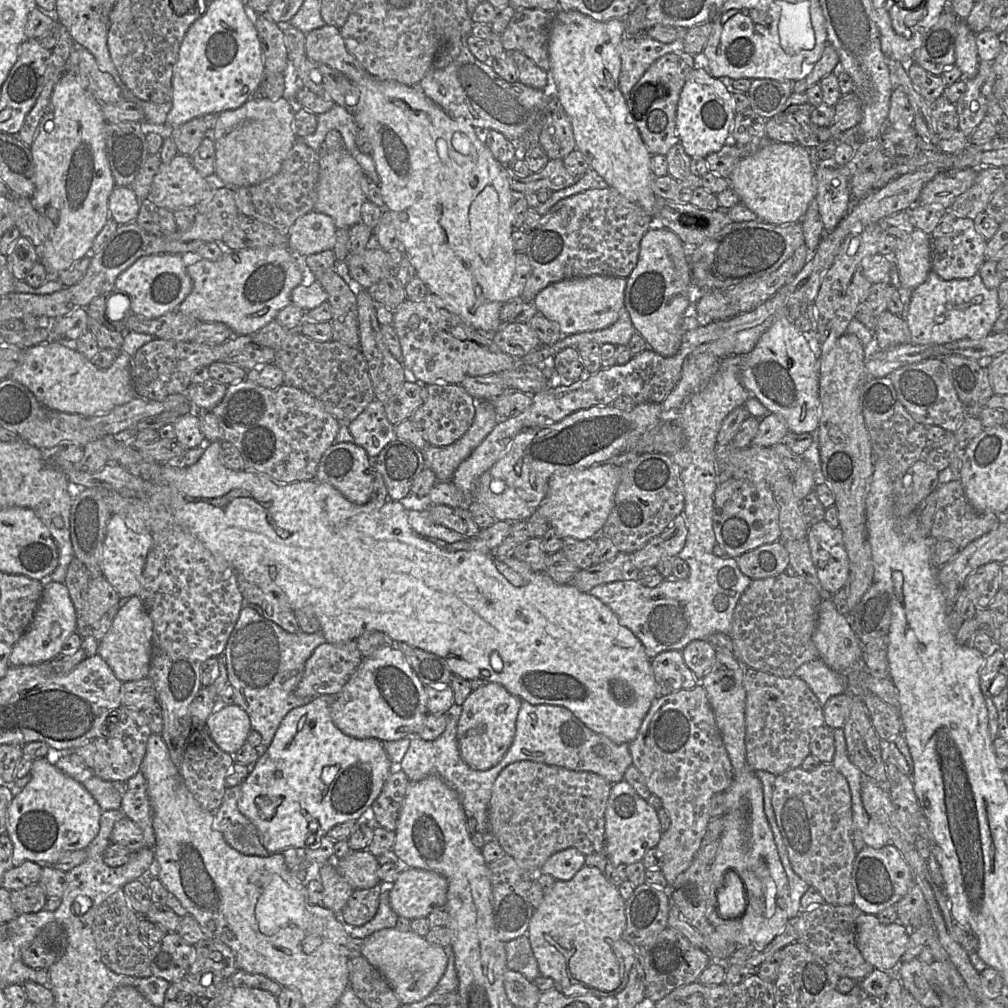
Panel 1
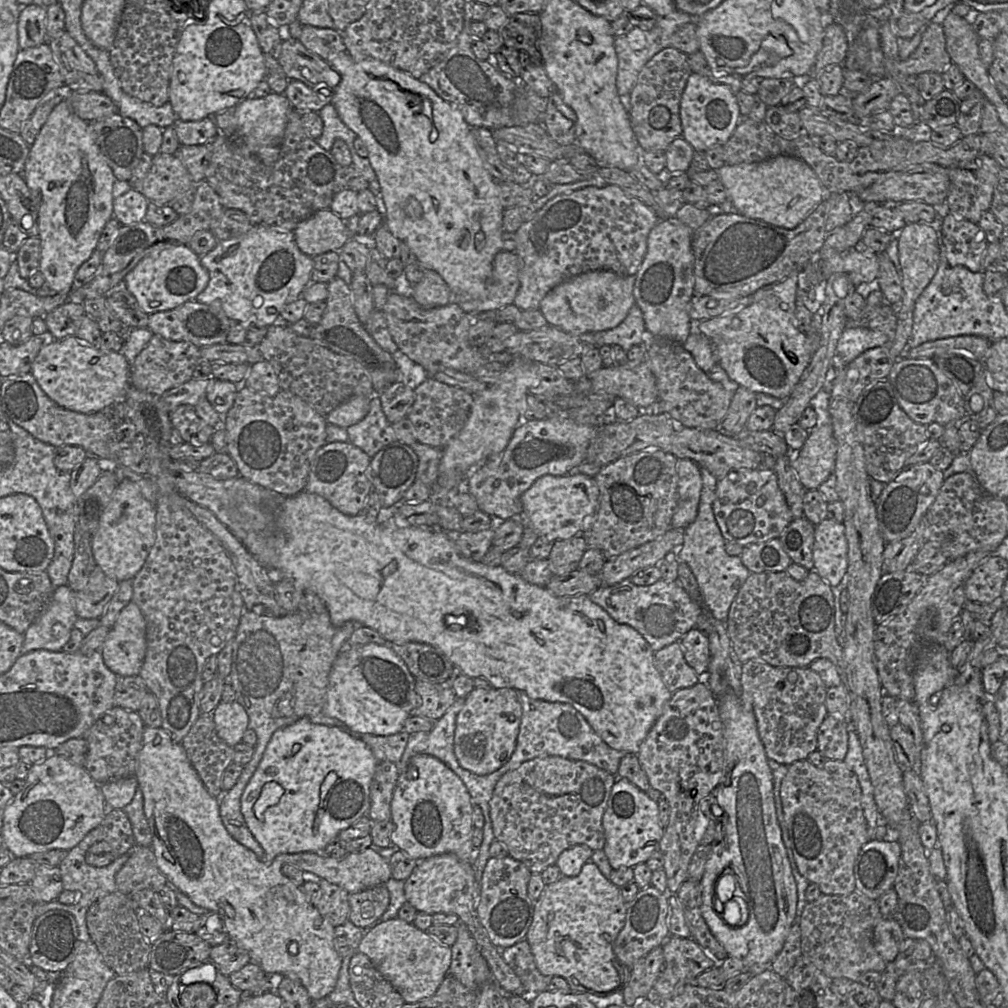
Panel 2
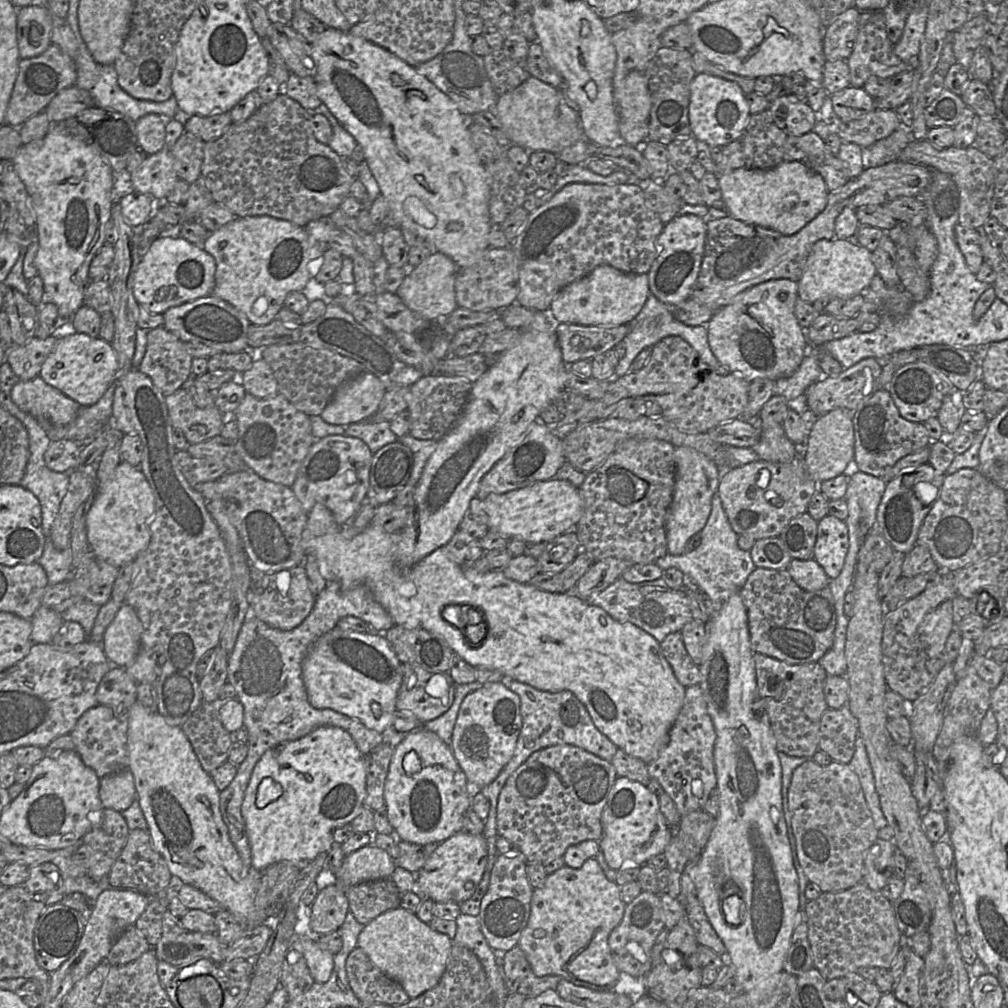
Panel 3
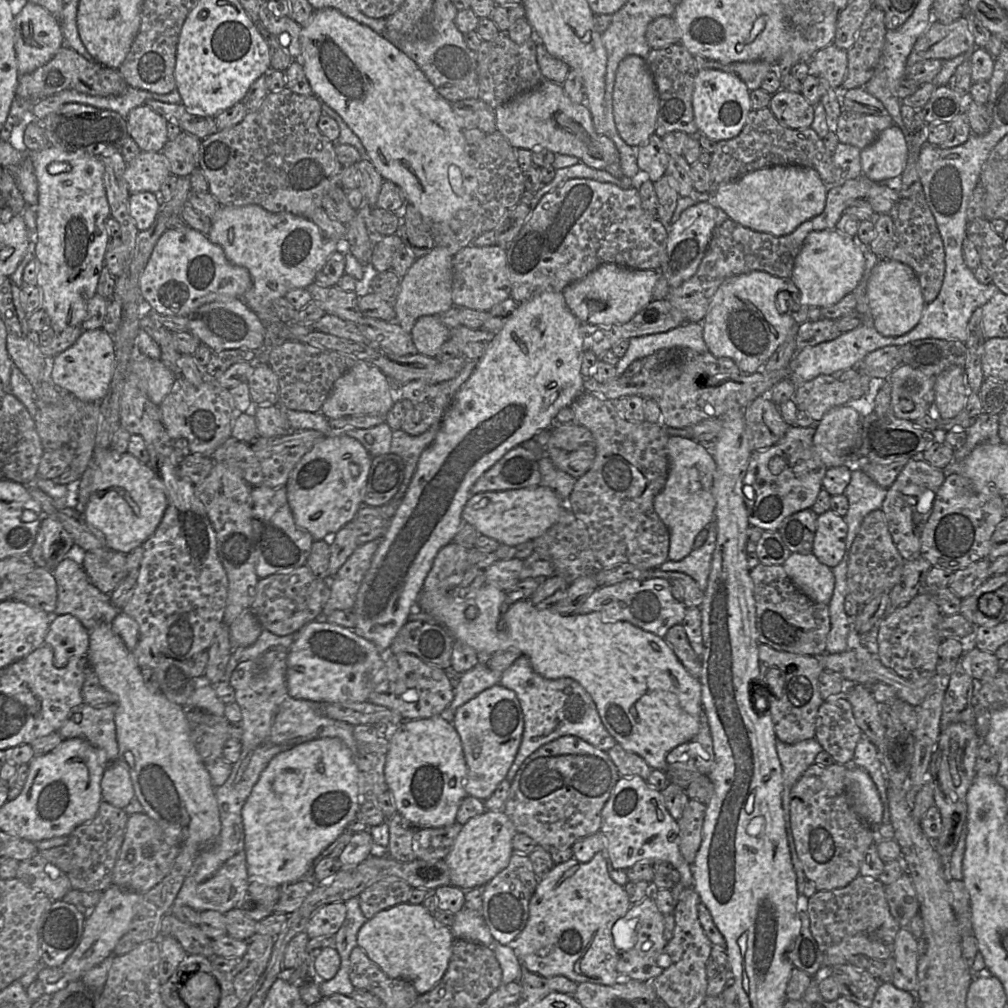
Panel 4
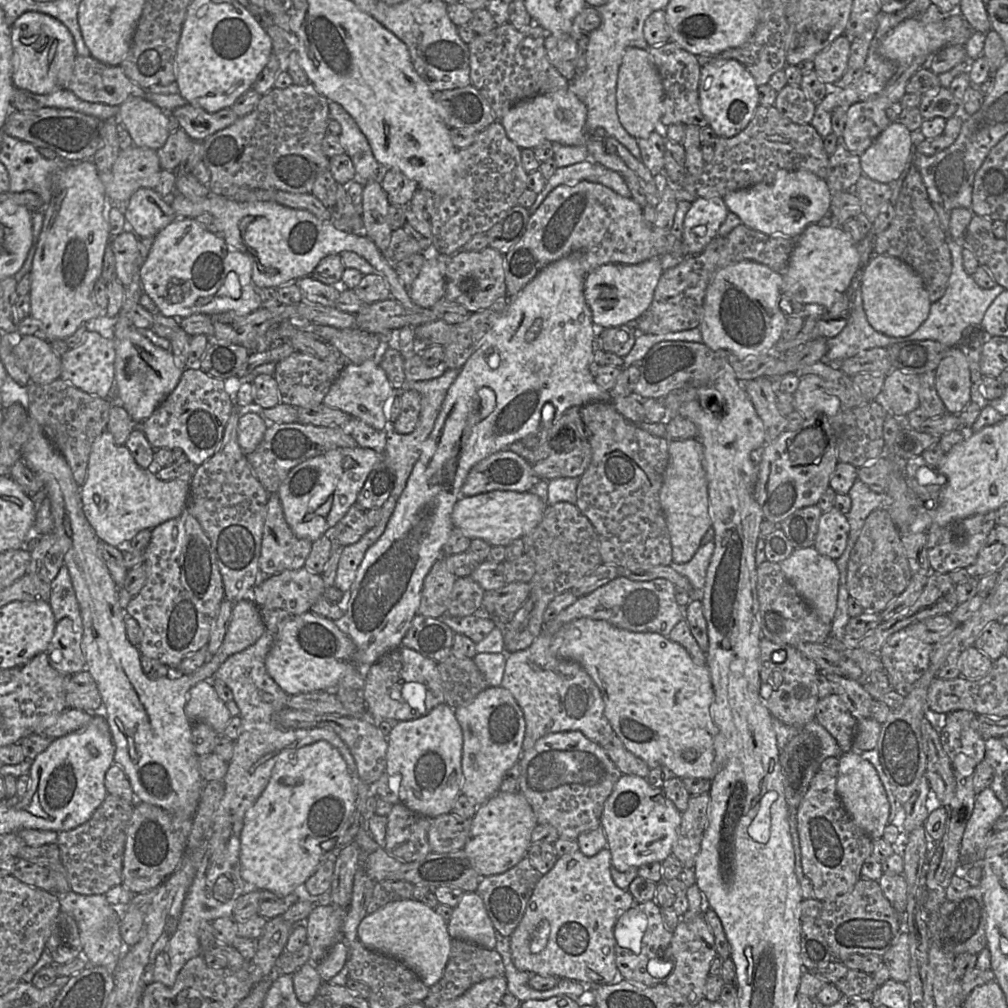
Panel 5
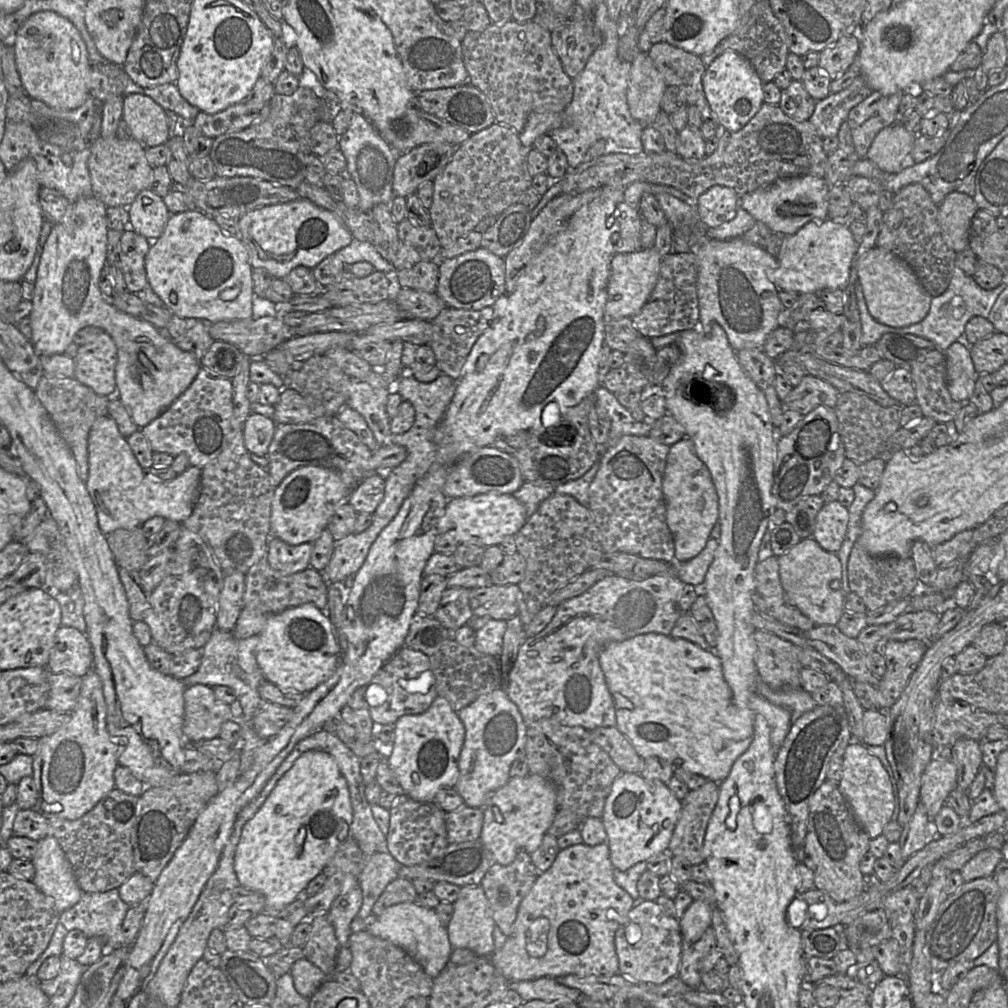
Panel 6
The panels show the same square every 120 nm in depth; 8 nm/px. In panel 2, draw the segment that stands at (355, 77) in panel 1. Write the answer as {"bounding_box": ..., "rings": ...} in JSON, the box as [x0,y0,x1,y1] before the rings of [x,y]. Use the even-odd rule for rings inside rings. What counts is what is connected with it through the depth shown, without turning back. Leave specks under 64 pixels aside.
{"bounding_box":[298,25,347,60],"rings":[[[303,25],[298,39],[309,51],[317,54],[323,60],[331,54],[347,52],[341,32],[334,28],[319,28]]]}

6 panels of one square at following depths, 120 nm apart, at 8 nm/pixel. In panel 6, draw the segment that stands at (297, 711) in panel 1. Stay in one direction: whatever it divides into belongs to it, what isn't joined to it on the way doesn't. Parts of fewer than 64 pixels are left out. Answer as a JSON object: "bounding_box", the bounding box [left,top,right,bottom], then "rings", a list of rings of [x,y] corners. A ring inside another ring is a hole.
{"bounding_box":[234,750,353,912],"rings":[[[322,750],[304,752],[279,779],[265,802],[243,826],[234,856],[234,870],[240,885],[258,891],[265,897],[263,912],[279,912],[298,899],[308,883],[320,874],[340,847],[337,838],[343,824],[353,820],[349,787],[337,762]],[[300,828],[306,829],[306,839],[300,849],[295,837]]]}

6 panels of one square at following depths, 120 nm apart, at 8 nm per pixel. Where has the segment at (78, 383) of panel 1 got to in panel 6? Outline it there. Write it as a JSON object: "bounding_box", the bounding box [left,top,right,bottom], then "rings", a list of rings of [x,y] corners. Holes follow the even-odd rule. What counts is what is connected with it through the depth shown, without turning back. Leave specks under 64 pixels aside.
{"bounding_box":[73,332,117,397],"rings":[[[100,332],[94,339],[79,346],[73,360],[76,380],[92,389],[97,395],[103,397],[115,395],[117,347],[107,333]]]}

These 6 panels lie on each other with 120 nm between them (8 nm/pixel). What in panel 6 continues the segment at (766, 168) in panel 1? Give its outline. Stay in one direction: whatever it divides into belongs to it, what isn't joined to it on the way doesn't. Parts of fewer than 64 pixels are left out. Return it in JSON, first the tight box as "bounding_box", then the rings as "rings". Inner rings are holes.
{"bounding_box":[739,175,830,235],"rings":[[[812,175],[780,178],[753,192],[739,197],[739,203],[756,221],[765,223],[773,232],[791,235],[812,219],[828,218],[830,184]]]}

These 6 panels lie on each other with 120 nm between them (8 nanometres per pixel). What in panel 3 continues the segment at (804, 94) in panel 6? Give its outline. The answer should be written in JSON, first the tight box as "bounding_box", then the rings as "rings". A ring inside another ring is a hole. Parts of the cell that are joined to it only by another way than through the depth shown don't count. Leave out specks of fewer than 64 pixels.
{"bounding_box":[768,94,815,136],"rings":[[[782,94],[770,103],[768,110],[775,125],[788,135],[801,136],[814,127],[815,112],[806,102],[791,102]]]}

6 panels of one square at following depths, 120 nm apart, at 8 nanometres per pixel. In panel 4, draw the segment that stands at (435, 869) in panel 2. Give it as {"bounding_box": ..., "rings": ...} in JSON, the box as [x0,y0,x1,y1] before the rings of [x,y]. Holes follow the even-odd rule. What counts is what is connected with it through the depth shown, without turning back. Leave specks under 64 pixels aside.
{"bounding_box":[444,810,516,891],"rings":[[[486,810],[469,819],[462,825],[451,850],[444,858],[450,870],[451,885],[467,891],[487,884],[509,864],[514,853],[512,839],[516,834],[514,824],[504,811]]]}

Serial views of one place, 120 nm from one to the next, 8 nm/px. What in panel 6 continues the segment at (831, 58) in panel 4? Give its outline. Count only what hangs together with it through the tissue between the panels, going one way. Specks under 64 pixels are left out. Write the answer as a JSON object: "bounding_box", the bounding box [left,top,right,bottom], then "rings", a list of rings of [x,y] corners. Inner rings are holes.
{"bounding_box":[818,34,858,80],"rings":[[[853,34],[843,35],[835,43],[820,51],[818,67],[831,80],[838,79],[847,71],[858,53],[858,38]]]}

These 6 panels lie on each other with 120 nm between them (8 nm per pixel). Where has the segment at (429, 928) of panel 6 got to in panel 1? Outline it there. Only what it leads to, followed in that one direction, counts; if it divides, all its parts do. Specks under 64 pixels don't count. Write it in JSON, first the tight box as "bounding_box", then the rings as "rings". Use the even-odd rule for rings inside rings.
{"bounding_box":[361,928,448,1004],"rings":[[[396,928],[378,930],[364,939],[361,954],[386,980],[401,1004],[418,1002],[429,996],[437,986],[447,967],[448,958],[443,947],[430,944],[413,931],[399,931]]]}

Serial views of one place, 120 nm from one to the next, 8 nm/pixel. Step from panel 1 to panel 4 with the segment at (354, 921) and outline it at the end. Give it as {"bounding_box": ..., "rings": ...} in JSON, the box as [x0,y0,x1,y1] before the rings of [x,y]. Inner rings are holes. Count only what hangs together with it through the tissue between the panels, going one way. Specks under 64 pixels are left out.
{"bounding_box":[358,877,412,920],"rings":[[[387,877],[375,882],[358,895],[361,911],[367,920],[371,919],[384,909],[408,902],[412,889],[399,877]]]}

